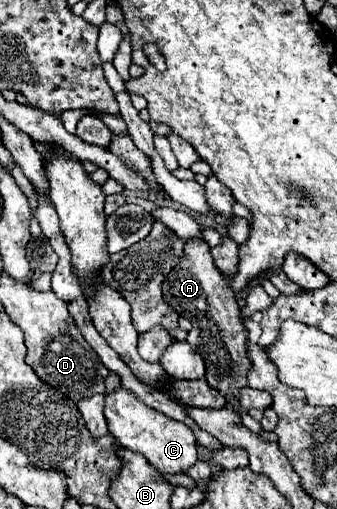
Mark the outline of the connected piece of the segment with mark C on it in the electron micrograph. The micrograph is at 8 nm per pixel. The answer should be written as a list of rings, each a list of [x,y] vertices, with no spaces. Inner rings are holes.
[[[117,387],[115,391],[105,395],[103,413],[109,433],[115,435],[115,439],[129,451],[141,453],[159,471],[161,477],[165,477],[167,473],[181,473],[197,461],[197,439],[191,427],[187,427],[185,423],[177,423],[161,411],[147,407],[125,387]]]

